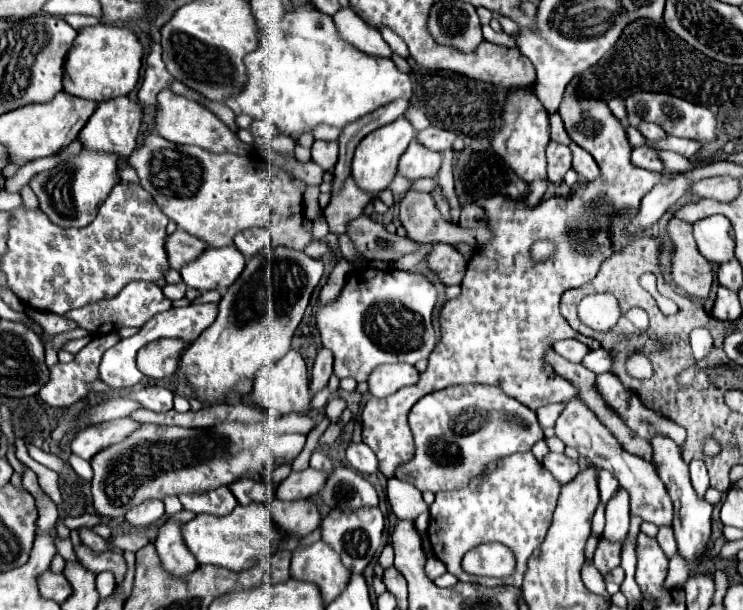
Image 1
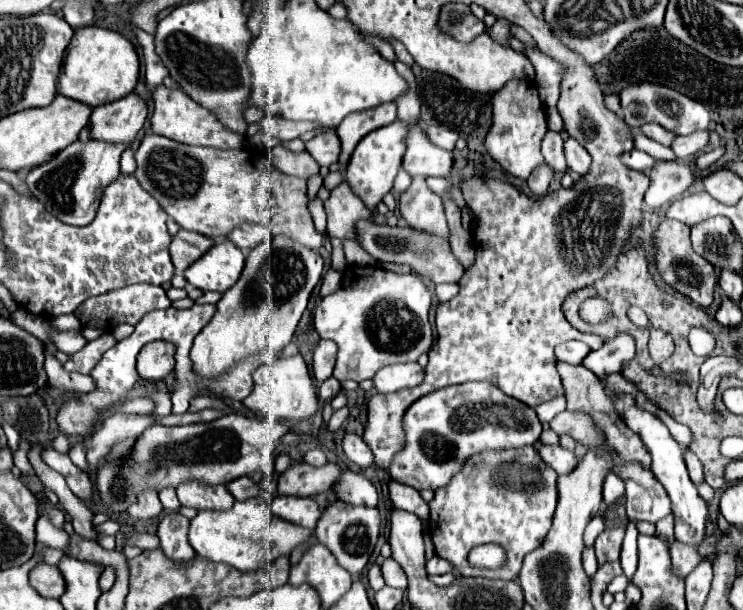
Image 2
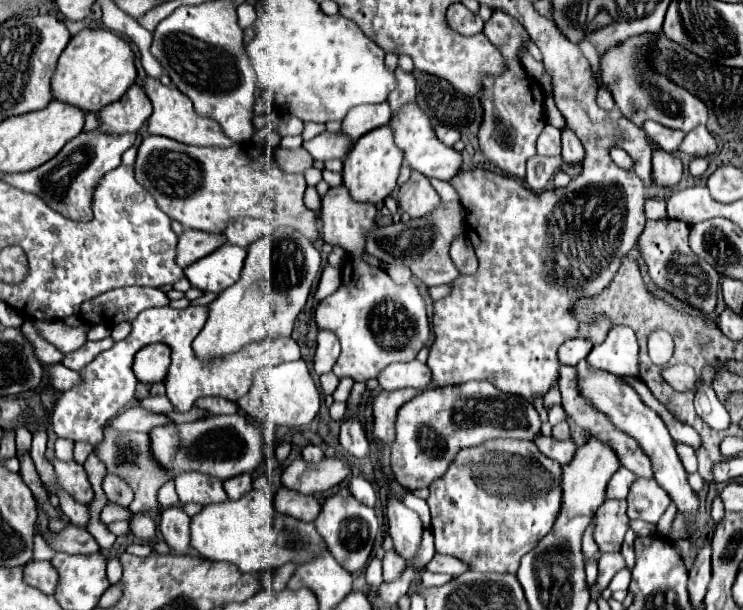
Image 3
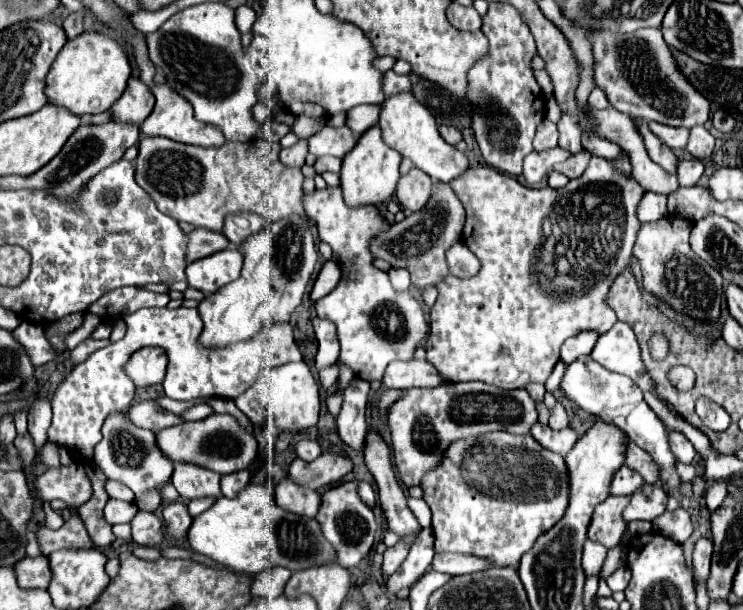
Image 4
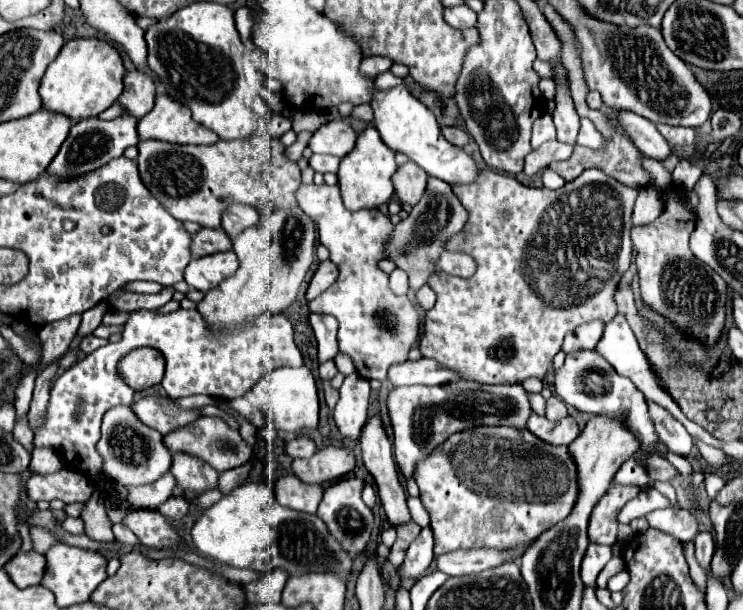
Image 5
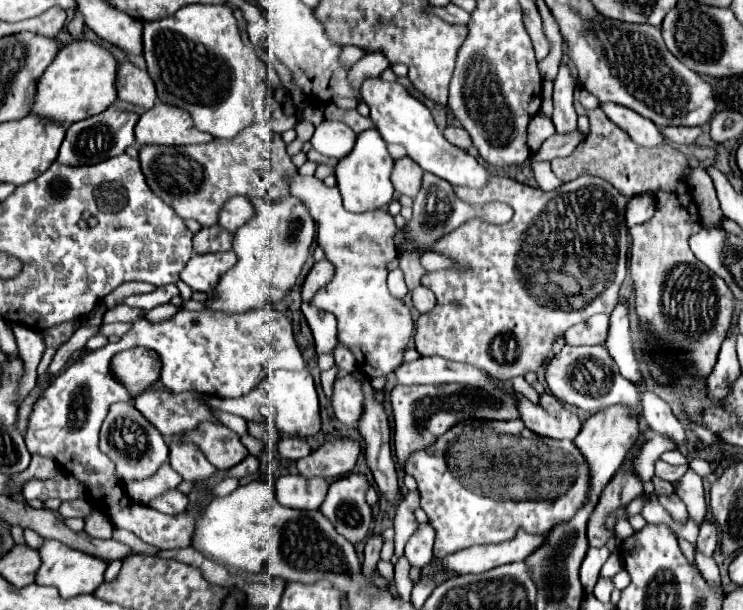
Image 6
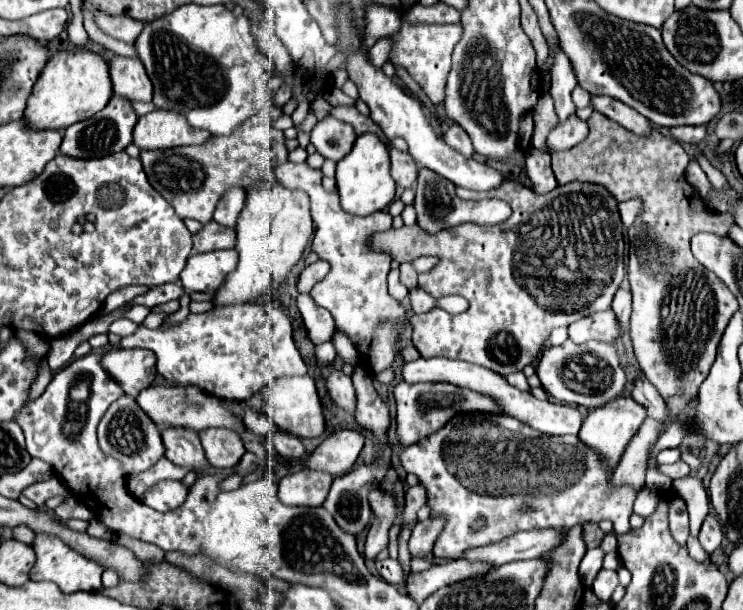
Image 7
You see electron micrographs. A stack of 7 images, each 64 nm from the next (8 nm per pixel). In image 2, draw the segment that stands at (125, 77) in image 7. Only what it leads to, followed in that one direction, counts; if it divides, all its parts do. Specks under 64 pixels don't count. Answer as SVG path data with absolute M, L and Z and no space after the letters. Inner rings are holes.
M134 92L92 110L90 134L94 140L132 144L148 116L148 104Z

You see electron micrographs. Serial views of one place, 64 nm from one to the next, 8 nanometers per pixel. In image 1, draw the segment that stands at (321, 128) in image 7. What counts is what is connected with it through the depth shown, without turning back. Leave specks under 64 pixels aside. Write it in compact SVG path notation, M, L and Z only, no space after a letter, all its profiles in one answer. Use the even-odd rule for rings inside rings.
M314 140L310 152L316 164L320 164L324 170L332 170L338 160L338 142L336 140Z

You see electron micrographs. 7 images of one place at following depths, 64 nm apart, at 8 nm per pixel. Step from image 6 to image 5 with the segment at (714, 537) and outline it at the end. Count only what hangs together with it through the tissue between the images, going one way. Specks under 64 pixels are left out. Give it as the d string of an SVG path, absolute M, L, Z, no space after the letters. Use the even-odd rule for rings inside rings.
M700 532L694 538L694 544L696 544L696 558L698 558L700 566L706 568L714 554L714 536L710 532Z

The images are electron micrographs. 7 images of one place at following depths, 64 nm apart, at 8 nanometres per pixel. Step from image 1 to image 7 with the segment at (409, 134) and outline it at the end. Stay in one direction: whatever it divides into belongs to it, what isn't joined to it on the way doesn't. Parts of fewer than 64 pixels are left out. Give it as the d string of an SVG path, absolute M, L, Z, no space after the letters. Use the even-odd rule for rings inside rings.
M360 134L356 144L344 160L336 166L336 190L340 196L342 210L354 216L368 216L384 210L396 196L396 182L390 176L390 154L386 144L376 134Z

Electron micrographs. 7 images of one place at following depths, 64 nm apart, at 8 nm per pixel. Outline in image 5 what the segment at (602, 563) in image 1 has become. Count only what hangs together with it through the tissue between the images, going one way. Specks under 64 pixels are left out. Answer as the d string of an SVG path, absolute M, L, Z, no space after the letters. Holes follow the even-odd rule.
M616 482L610 484L608 492L600 498L600 502L594 506L590 524L588 524L588 536L594 544L608 544L612 546L616 542L618 522L616 516L624 508L628 500L638 496L640 488L636 486L620 486Z

